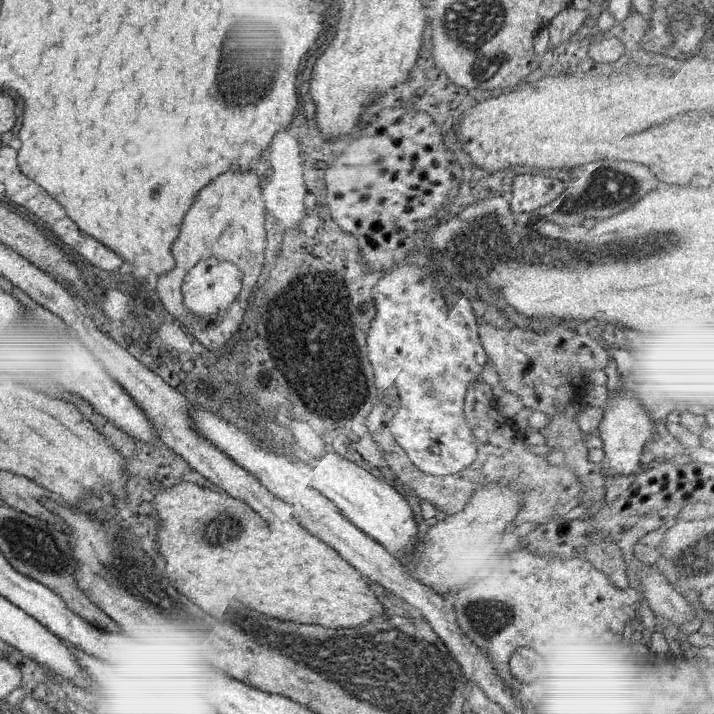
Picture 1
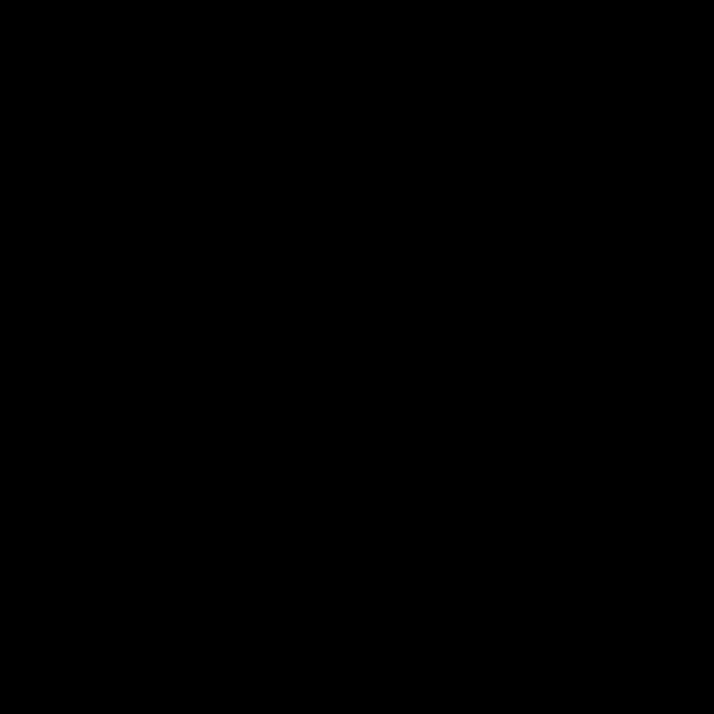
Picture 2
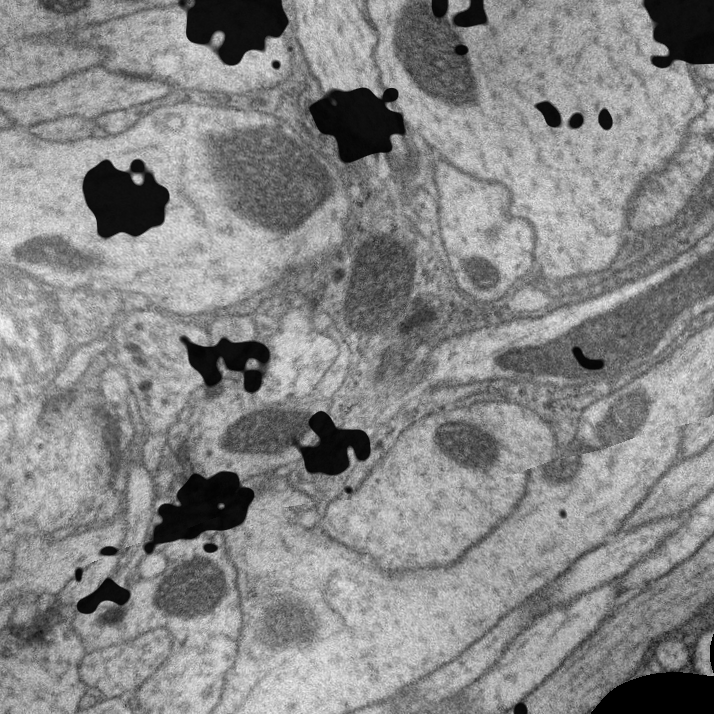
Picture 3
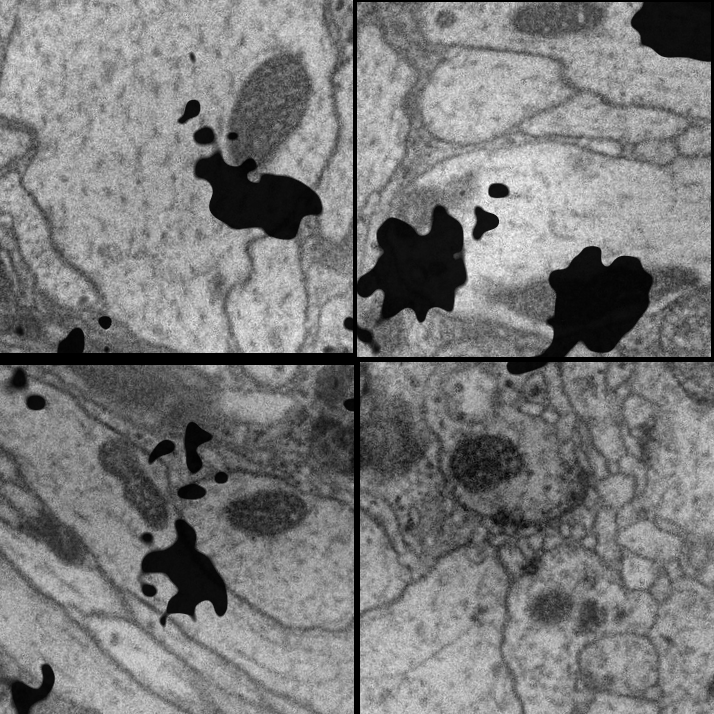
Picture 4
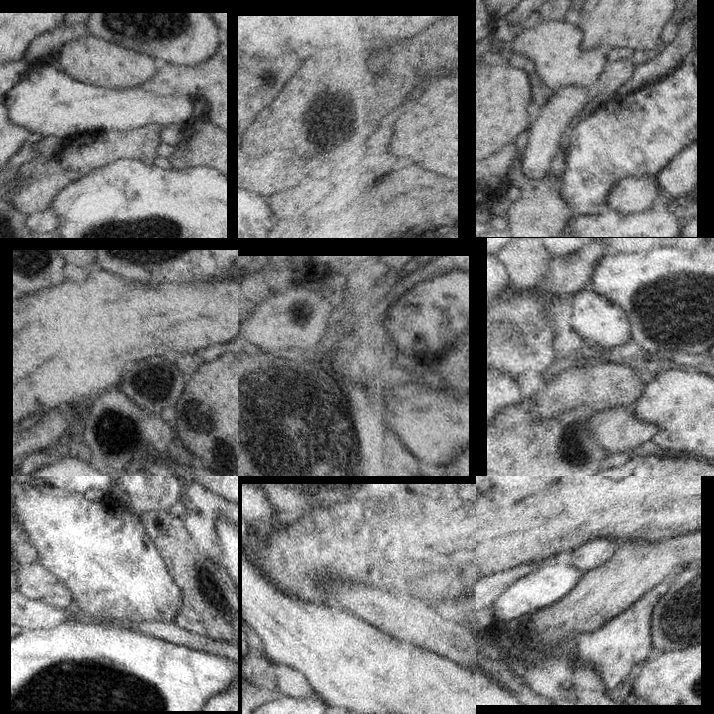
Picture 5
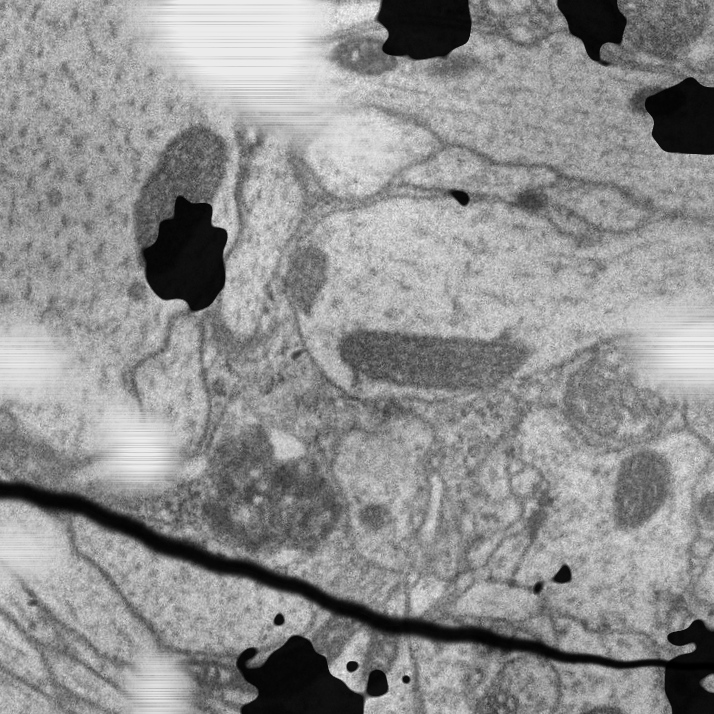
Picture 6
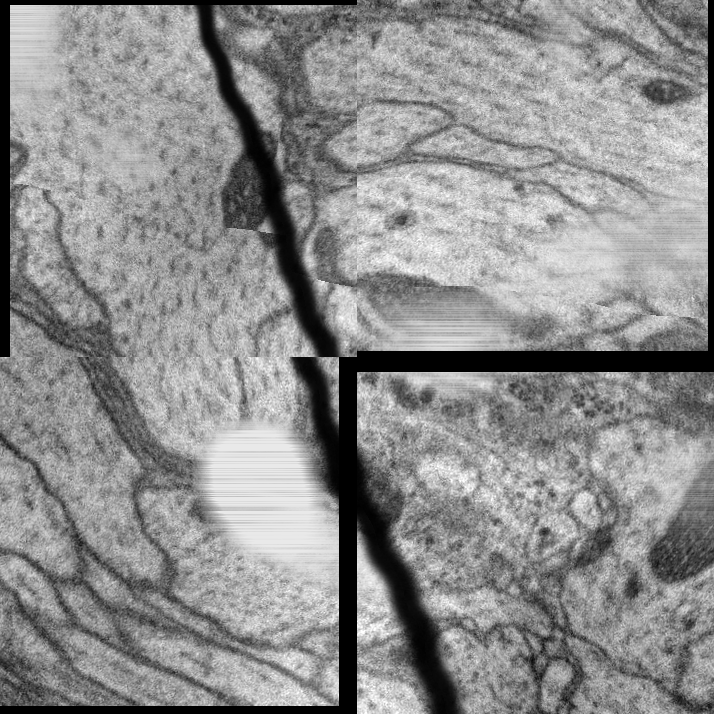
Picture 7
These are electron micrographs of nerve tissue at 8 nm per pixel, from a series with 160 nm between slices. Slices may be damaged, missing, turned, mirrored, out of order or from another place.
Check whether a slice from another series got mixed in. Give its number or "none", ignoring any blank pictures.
5

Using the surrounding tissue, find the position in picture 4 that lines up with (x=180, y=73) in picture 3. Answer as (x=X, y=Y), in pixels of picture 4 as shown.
(x=540, y=115)

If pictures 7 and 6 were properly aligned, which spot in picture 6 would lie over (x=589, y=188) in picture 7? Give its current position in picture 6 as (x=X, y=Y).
(x=563, y=210)

